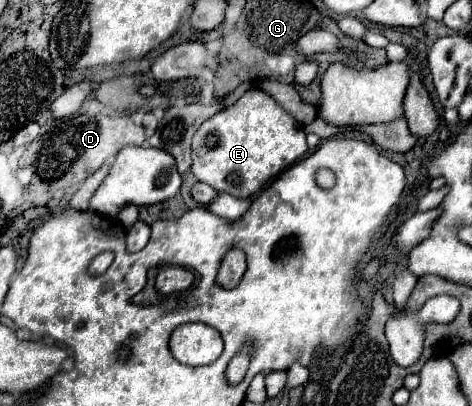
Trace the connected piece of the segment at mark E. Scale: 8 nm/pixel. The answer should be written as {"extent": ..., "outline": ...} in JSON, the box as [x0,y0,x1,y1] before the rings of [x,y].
{"extent":[192,90,308,198],"outline":[[[250,90],[236,104],[220,110],[216,116],[206,120],[202,128],[194,134],[192,172],[200,182],[210,184],[218,192],[226,192],[236,198],[254,198],[272,178],[280,176],[306,152],[308,152],[308,146],[306,146],[306,134],[302,126],[282,106],[278,106],[270,94],[262,90]]]}

